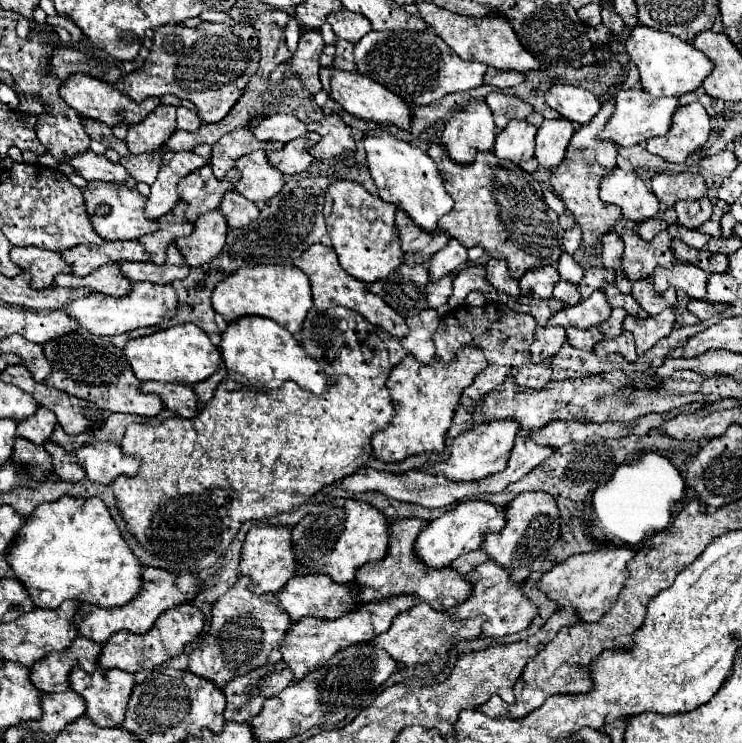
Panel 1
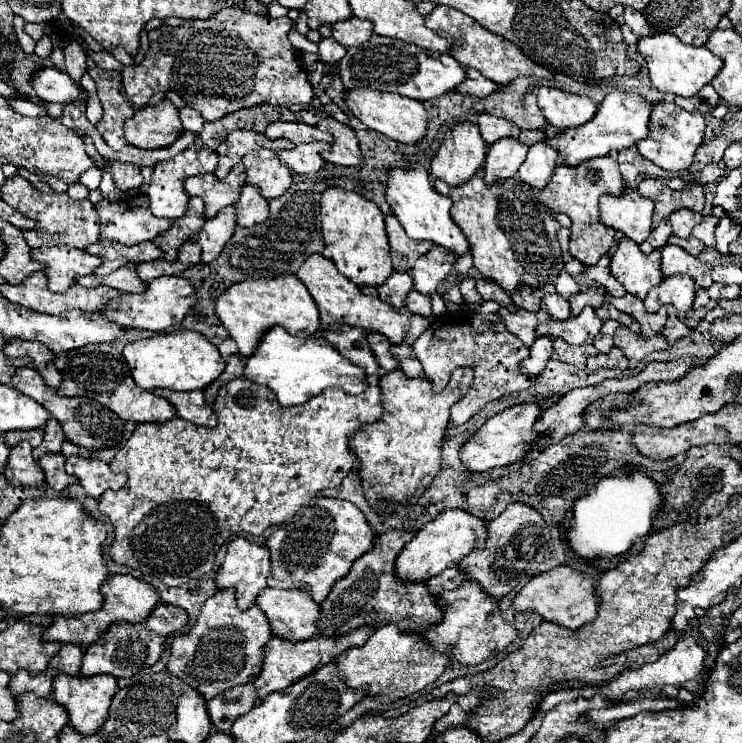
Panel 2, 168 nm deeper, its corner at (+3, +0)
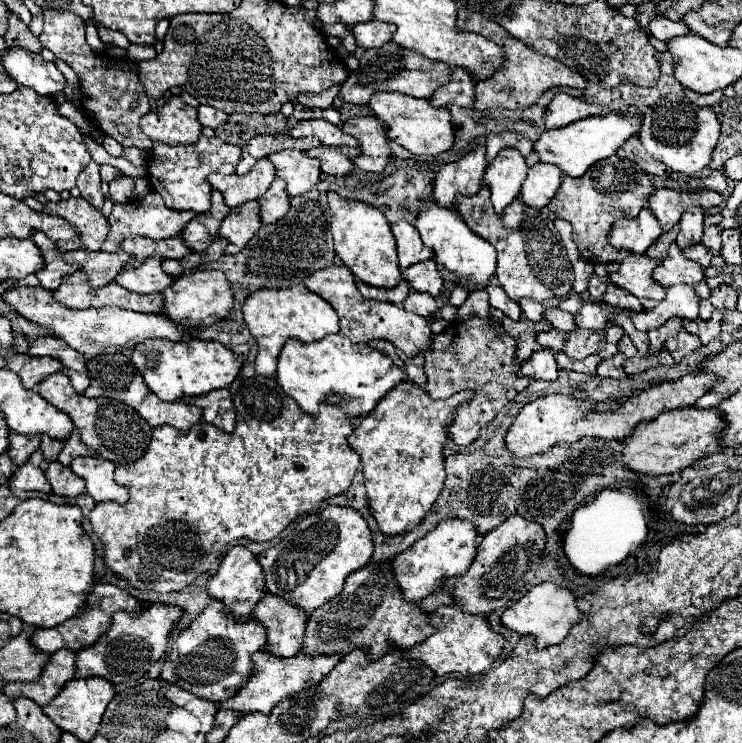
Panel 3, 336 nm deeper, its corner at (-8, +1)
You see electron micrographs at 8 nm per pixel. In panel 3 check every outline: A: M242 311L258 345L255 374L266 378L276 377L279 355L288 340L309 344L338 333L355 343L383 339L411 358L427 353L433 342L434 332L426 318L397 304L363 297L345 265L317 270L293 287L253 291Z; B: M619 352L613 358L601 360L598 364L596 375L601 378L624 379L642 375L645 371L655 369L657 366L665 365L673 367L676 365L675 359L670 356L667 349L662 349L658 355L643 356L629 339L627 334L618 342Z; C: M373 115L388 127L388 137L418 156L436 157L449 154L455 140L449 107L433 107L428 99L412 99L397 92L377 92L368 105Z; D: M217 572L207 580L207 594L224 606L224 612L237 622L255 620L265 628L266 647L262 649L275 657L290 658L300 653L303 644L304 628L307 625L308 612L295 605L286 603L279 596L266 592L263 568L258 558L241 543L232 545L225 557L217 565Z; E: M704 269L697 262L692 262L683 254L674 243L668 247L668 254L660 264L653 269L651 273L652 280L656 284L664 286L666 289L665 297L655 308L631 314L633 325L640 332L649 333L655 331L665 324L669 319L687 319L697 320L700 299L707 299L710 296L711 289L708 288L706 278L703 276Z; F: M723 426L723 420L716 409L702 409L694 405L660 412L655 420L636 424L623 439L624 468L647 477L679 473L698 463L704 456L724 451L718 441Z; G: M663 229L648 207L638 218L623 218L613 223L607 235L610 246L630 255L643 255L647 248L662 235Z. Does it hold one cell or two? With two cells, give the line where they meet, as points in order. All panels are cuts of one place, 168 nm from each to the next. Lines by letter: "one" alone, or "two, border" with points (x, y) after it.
A: two, border (301, 283), (310, 291), (322, 297), (337, 314), (340, 332)
B: two, border (619, 352), (624, 355), (622, 369), (628, 376)
C: one
D: two, border (267, 593), (252, 608), (250, 612), (251, 618)
E: two, border (665, 288), (675, 283), (686, 283), (692, 287), (694, 293), (700, 298)
F: one
G: one

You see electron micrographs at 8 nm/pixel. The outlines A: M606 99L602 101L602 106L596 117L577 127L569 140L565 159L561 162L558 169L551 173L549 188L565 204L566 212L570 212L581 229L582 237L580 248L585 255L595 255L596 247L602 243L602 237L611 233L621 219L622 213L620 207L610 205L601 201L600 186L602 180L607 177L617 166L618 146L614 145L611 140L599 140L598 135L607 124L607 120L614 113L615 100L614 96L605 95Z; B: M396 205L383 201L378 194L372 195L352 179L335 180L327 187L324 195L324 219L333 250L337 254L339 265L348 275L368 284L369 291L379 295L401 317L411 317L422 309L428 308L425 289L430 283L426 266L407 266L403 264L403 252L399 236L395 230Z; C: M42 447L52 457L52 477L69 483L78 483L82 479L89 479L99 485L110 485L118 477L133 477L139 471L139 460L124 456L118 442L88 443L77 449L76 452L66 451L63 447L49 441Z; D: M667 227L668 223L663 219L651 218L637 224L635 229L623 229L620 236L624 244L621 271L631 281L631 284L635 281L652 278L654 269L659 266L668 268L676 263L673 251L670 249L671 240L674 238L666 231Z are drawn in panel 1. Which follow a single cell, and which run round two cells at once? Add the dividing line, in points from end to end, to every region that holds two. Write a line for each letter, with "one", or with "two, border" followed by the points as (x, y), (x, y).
A: one
B: two, border (402, 264), (384, 278), (368, 284)
C: two, border (75, 452), (76, 460), (86, 478)
D: two, border (635, 229), (637, 234), (646, 241), (650, 241), (661, 230), (665, 230)

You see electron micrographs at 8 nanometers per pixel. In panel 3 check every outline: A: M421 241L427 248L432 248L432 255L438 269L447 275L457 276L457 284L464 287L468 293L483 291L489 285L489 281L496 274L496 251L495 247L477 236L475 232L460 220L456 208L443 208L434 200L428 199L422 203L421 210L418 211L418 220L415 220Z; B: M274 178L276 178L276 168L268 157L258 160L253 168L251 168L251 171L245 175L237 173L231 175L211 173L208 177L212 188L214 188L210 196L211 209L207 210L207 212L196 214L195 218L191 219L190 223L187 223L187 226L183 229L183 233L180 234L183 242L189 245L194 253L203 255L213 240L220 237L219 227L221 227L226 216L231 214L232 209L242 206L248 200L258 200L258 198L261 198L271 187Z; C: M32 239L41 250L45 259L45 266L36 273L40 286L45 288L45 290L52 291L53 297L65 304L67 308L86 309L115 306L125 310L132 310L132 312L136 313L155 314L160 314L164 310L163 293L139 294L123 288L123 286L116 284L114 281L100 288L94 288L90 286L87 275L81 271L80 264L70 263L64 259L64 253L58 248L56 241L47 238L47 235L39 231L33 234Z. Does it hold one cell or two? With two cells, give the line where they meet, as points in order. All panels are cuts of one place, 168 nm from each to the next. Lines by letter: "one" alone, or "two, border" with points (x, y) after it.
A: one
B: two, border (214, 189), (222, 195), (223, 200), (232, 208)
C: two, border (80, 270), (69, 274), (52, 291)

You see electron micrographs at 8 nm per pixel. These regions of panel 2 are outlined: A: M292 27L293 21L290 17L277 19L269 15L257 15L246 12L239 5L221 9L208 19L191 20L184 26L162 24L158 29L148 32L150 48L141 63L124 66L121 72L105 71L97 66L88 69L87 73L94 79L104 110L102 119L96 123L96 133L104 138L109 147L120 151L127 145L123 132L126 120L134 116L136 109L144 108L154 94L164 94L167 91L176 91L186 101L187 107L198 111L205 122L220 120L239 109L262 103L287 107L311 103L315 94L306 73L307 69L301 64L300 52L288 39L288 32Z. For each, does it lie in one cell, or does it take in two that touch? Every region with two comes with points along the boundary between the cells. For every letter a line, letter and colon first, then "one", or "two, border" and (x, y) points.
A: two, border (121, 72), (120, 87), (122, 93), (136, 108)

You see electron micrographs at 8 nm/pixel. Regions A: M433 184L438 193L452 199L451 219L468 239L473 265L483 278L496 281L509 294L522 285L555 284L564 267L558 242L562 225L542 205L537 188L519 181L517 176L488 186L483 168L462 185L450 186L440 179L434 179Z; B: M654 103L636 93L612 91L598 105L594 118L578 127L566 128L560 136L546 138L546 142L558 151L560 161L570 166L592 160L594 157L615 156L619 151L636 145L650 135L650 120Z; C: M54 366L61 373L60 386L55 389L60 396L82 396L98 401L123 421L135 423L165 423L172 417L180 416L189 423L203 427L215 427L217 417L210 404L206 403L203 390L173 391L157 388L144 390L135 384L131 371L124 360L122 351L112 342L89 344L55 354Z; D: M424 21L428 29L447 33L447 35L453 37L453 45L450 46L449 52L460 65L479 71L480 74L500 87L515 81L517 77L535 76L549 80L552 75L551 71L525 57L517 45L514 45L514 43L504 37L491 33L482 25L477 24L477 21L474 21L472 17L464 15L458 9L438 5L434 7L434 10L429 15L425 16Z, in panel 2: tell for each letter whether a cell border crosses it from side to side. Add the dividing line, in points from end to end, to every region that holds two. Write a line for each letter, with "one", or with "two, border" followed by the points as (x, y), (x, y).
A: one
B: one
C: two, border (153, 391), (155, 394), (163, 396), (173, 407), (177, 415)
D: one

